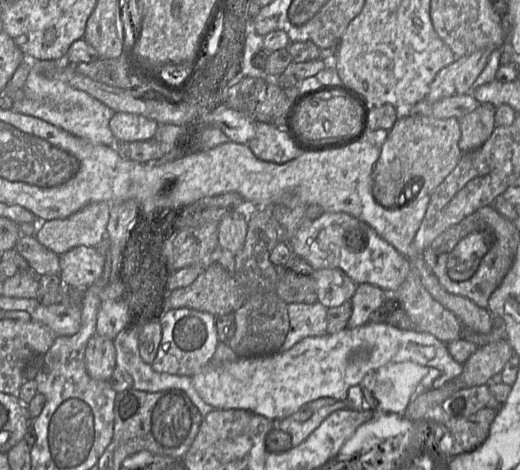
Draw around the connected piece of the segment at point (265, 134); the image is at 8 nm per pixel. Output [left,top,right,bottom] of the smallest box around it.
[248,122,300,164]

